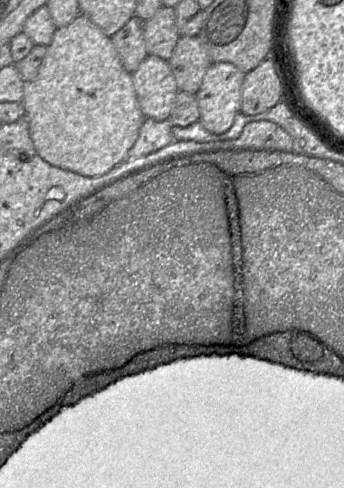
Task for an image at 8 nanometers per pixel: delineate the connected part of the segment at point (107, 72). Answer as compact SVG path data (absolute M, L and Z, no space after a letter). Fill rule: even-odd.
M79 13L78 16L67 26L56 29L51 44L47 47L46 54L40 65L37 77L31 82L25 82L22 104L28 125L30 137L38 155L49 164L69 170L71 172L96 177L109 172L113 167L121 163L138 138L140 128L146 118L139 106L133 84L133 73L129 73L123 66L121 59L112 43L111 37L105 35L87 16Z

